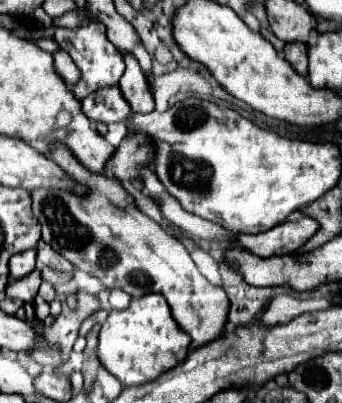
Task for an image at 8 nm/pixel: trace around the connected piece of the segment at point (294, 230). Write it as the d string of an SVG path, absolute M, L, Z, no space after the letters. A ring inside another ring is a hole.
M303 217L299 221L285 221L275 225L273 229L257 235L237 235L237 243L257 255L257 257L273 257L287 255L299 249L313 233L317 231L317 221Z

